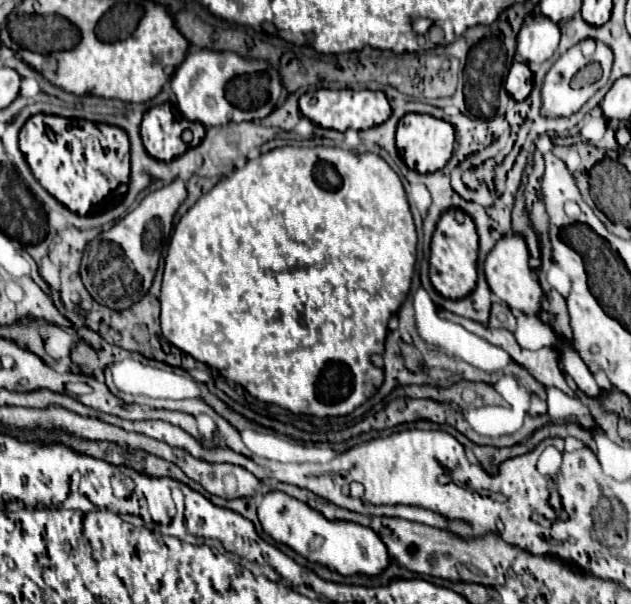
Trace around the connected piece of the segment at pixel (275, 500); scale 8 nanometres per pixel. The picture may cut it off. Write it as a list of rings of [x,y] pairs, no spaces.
[[[269,492],[263,496],[263,502],[259,504],[259,520],[263,524],[263,530],[277,542],[291,546],[307,560],[319,562],[331,570],[337,570],[343,576],[377,576],[391,562],[385,544],[371,528],[345,520],[327,520],[321,512],[307,508],[307,504],[287,496],[285,492]]]

